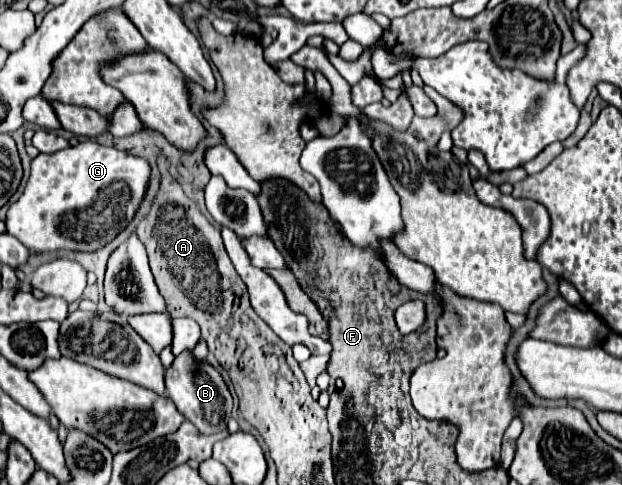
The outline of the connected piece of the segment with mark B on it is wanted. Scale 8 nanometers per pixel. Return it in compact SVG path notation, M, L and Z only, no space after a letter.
M186 350L174 358L170 368L166 368L164 382L166 382L166 396L174 400L176 408L202 434L214 434L214 432L226 430L226 424L228 424L230 412L232 412L232 394L222 378L222 374L212 364L206 362L206 366L204 366L202 362L198 362L194 358L192 350Z

